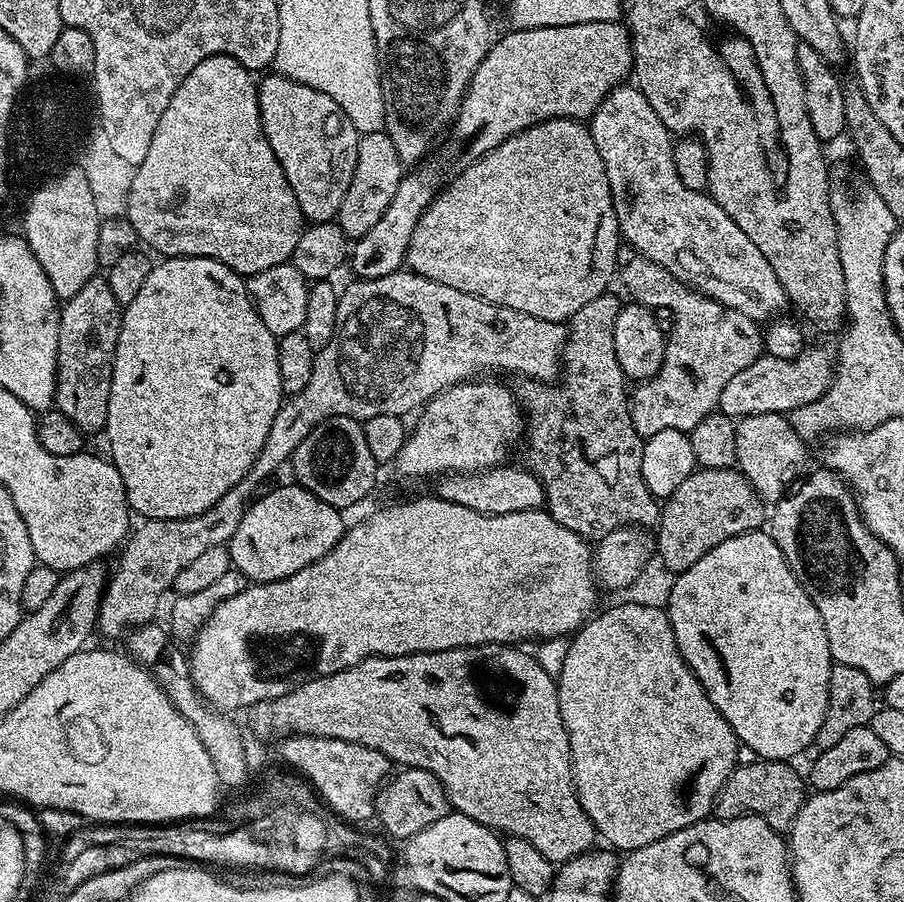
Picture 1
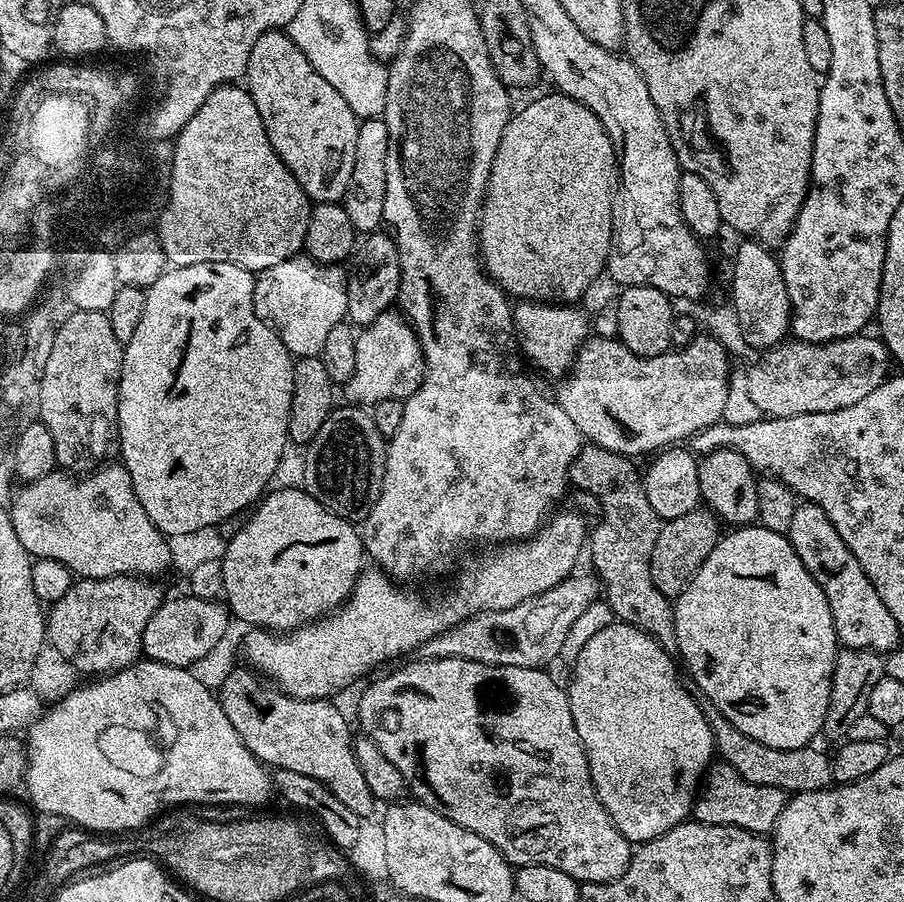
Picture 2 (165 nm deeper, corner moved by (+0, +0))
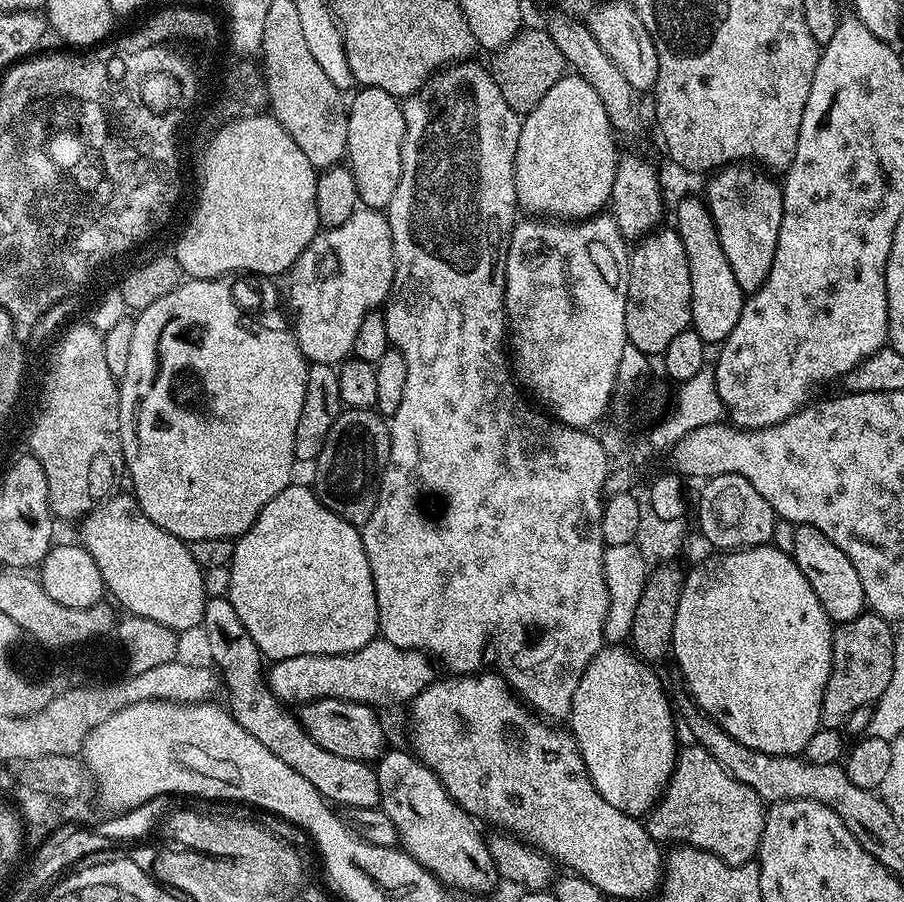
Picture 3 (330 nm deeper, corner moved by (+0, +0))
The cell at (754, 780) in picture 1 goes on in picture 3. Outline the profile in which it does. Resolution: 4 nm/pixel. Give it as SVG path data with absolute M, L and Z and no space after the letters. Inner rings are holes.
M693 743L677 751L672 777L668 779L668 785L652 811L647 813L646 827L653 840L661 845L701 848L722 858L727 864L747 864L760 851L765 815L765 801L754 794L750 786L738 782L738 778L734 778L718 762L714 762L714 758L710 758L710 754L706 754L700 744Z

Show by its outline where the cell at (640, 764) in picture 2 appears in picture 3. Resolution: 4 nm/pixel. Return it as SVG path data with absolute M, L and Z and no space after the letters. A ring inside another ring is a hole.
M627 647L601 648L574 690L570 713L570 731L598 794L637 818L651 812L664 793L678 751L674 705L652 668Z

